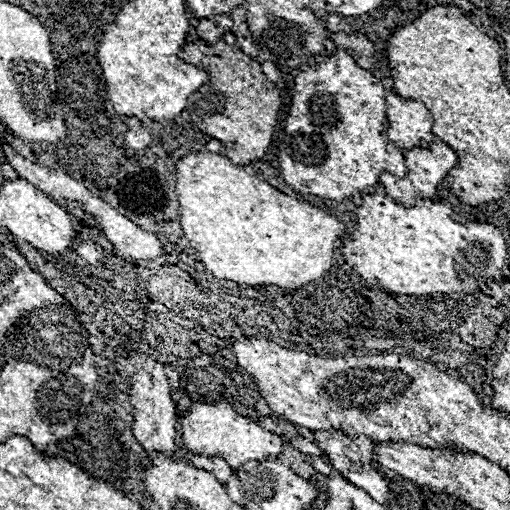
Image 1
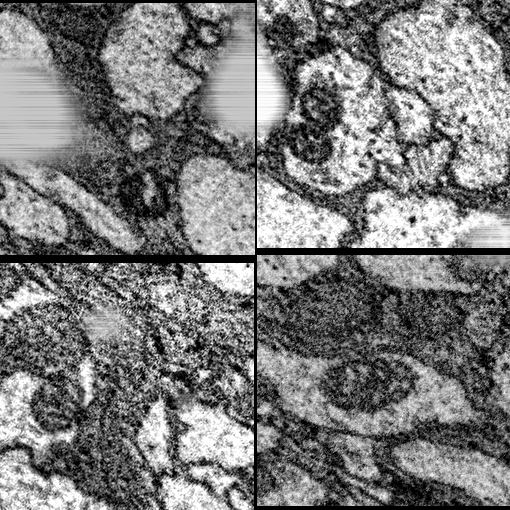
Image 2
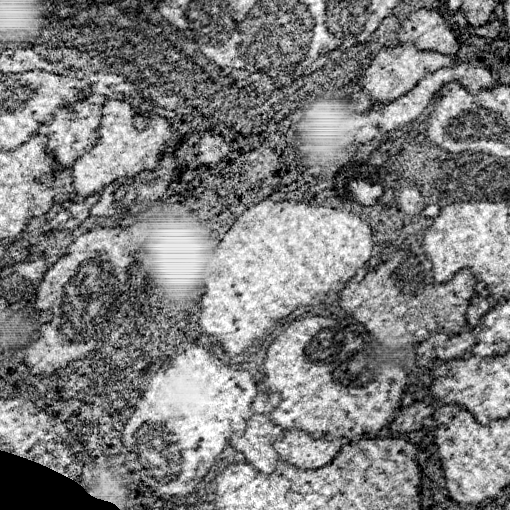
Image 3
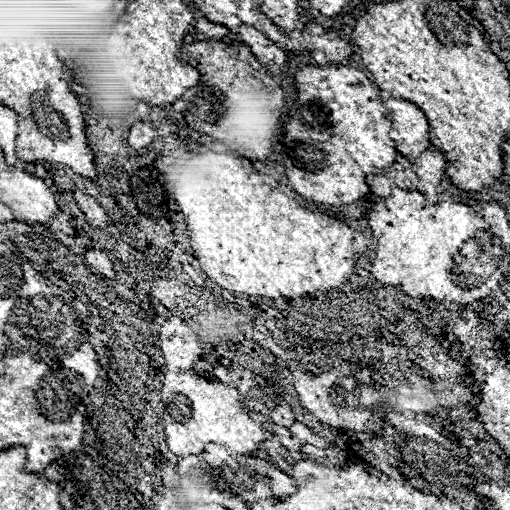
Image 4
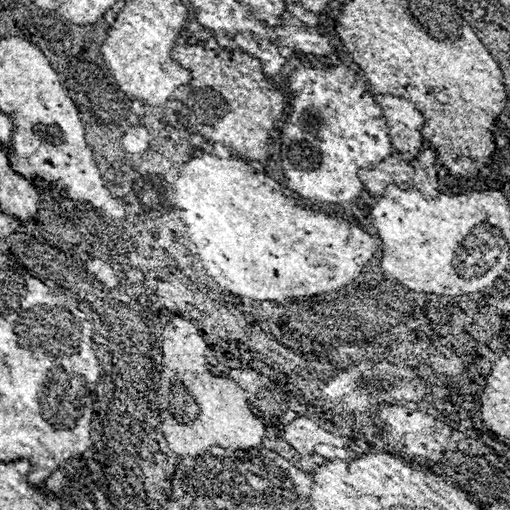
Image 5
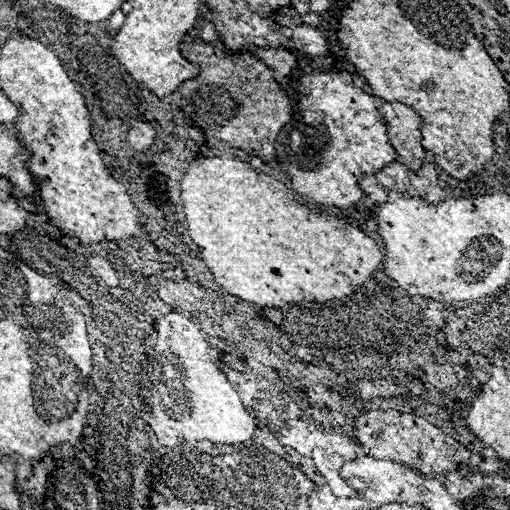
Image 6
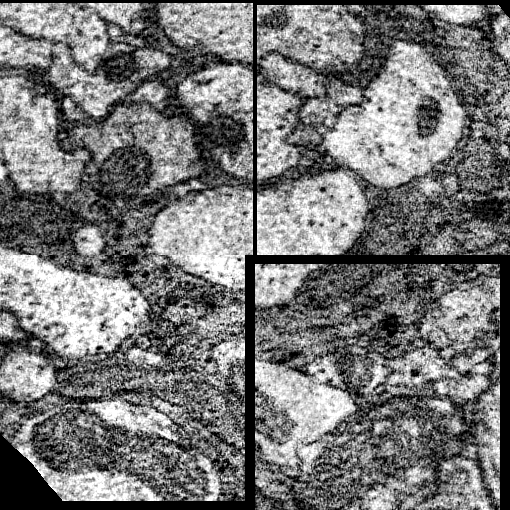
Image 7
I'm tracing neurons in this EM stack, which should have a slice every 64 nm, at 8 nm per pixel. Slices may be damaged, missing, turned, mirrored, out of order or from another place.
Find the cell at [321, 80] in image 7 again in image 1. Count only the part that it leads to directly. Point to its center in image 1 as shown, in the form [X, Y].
[410, 124]

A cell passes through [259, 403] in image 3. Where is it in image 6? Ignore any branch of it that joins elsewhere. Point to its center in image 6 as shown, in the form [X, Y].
[370, 186]

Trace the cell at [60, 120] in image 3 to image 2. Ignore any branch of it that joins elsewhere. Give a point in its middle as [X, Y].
[213, 474]

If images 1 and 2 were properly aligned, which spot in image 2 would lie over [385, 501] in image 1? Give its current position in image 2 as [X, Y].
[386, 497]

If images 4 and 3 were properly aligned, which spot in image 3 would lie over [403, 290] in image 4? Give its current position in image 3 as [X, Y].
[161, 374]

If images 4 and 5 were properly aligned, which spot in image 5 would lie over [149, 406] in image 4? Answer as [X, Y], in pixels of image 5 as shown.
[155, 410]

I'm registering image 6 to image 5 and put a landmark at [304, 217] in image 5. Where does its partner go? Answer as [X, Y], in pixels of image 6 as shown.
[305, 219]

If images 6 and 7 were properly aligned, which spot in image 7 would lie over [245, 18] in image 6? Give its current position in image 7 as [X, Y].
[92, 83]

